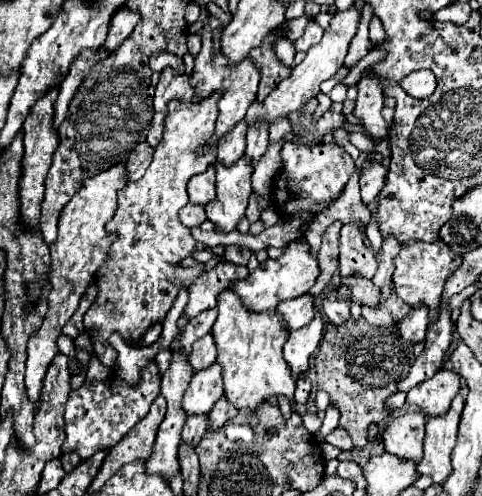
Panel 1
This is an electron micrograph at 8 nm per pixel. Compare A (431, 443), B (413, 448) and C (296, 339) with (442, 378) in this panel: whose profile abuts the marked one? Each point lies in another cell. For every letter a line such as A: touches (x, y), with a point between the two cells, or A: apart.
A: touches (449, 406)
B: touches (422, 412)
C: apart

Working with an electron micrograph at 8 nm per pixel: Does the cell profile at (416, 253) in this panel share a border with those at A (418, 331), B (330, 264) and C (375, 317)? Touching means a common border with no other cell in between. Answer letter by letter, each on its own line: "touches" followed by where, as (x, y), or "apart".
A: touches (427, 310)
B: apart
C: touches (402, 299)

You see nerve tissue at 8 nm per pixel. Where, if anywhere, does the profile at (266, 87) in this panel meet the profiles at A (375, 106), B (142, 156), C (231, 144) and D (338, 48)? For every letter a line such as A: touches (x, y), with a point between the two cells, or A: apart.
A: apart
B: apart
C: apart
D: touches (275, 86)

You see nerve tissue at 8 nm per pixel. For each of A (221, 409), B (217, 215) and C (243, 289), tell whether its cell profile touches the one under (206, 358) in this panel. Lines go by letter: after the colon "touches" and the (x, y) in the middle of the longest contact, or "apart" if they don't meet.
A: apart
B: apart
C: apart

